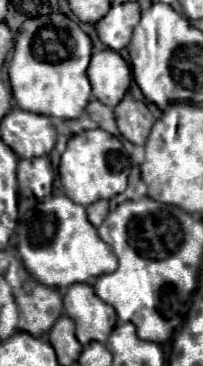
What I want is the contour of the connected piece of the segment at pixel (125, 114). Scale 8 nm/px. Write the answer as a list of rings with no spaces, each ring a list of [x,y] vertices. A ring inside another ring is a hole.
[[[125,95],[125,99],[115,107],[115,119],[121,135],[135,145],[145,145],[147,135],[155,123],[155,117],[147,105],[135,101],[131,95]]]

